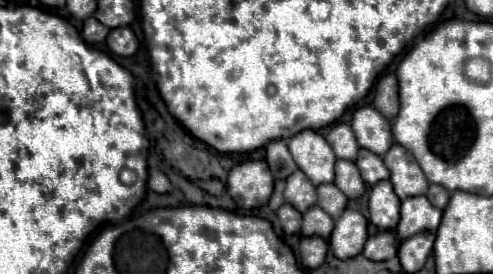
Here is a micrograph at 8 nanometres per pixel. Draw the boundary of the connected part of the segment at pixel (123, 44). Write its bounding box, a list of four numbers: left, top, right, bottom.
[107,27,137,57]

